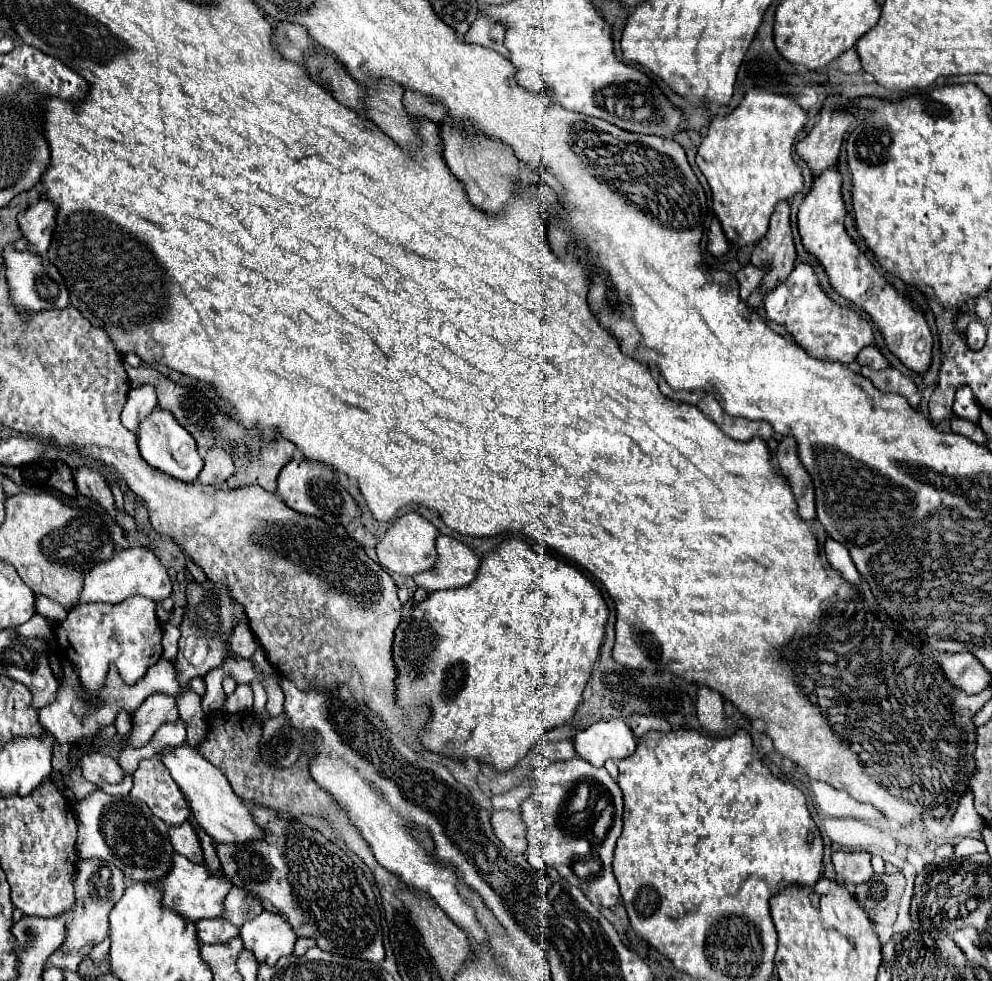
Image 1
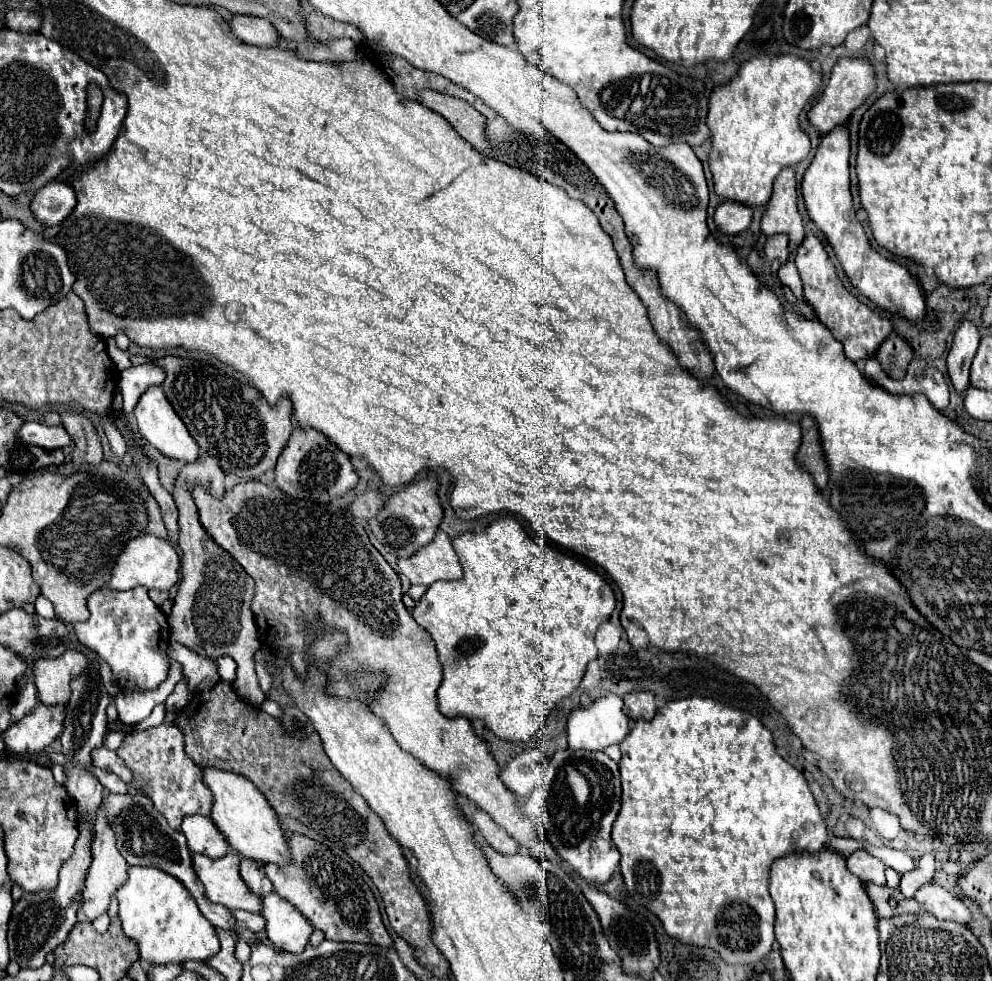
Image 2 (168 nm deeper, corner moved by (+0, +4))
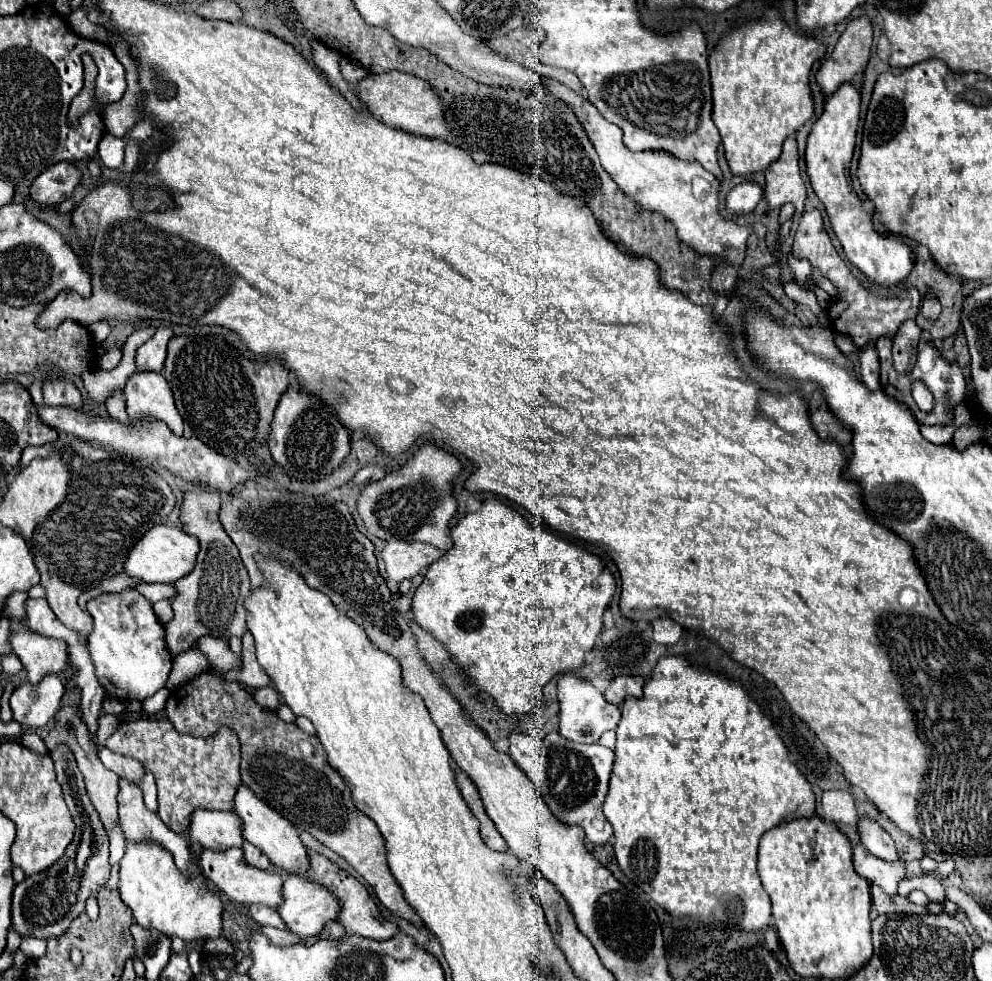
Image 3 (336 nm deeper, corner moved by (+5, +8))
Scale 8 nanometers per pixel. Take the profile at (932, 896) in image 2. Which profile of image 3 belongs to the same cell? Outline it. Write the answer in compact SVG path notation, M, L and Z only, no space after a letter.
M865 817L859 821L859 833L861 833L861 843L879 859L885 861L899 861L901 855L893 843L893 839L887 835L885 829L879 827L879 823L871 817Z

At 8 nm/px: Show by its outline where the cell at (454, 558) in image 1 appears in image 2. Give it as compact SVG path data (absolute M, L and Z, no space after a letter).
M438 531L432 543L422 547L418 553L398 559L400 573L414 585L432 585L438 579L458 579L462 577L462 567L458 555L452 547L452 539Z

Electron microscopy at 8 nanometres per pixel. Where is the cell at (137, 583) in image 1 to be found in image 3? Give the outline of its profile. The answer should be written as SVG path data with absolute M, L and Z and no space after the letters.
M155 525L151 527L131 549L125 565L123 565L123 573L135 579L141 579L145 583L175 583L177 579L185 577L195 563L199 551L199 543L197 539L193 539L191 535L187 535L181 527L171 527L171 525Z

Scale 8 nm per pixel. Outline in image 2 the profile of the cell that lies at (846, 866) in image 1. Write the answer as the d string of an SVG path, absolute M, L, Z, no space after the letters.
M866 851L852 853L846 859L846 865L848 865L850 873L854 873L860 881L876 883L876 885L886 885L886 875L884 875L886 865L880 859L868 855Z

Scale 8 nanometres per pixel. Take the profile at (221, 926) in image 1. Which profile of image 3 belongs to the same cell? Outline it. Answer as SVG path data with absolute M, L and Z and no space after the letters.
M249 905L249 917L257 925L271 925L271 927L283 929L281 927L281 917L277 915L275 909L269 909L269 907L263 907L263 905Z

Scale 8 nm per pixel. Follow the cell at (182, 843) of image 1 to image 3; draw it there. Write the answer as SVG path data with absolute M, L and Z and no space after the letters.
M197 809L189 823L189 843L213 851L241 847L241 821L231 811Z

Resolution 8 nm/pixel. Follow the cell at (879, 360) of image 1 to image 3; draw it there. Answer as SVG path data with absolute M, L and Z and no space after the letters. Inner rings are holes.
M905 321L895 337L893 337L893 367L899 373L909 373L911 363L917 363L917 345L921 339L921 329L915 321ZM911 347L913 347L913 361L911 361Z

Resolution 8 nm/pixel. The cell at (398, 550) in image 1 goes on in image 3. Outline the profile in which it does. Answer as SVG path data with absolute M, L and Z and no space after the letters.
M425 443L401 469L389 473L377 483L369 483L359 495L357 511L369 533L383 541L393 537L401 541L421 541L431 543L439 549L449 549L449 519L457 511L457 503L451 495L451 479L459 471L461 463L455 457L431 443Z

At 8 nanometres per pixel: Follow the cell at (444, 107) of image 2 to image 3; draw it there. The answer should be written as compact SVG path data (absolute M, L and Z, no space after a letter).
M391 71L385 75L367 75L363 81L357 83L357 87L361 103L365 103L379 121L385 121L387 125L393 125L397 129L437 139L445 139L449 135L445 105L441 103L435 87L429 87L427 81L409 73Z

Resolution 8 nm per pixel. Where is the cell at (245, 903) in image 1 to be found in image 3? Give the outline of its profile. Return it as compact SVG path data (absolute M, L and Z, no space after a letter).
M243 843L243 853L245 853L245 863L247 865L251 865L255 869L263 869L263 871L267 871L271 867L267 855L263 855L261 851L257 851L257 847L253 847L249 843Z

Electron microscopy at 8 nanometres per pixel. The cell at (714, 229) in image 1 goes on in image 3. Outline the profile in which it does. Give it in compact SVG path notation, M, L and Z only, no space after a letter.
M739 183L727 193L725 207L727 207L729 213L747 215L747 213L751 213L755 209L761 195L763 195L763 189L759 185L755 185L755 183Z

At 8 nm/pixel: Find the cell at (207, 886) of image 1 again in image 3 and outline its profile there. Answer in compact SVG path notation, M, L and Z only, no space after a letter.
M227 849L227 851L201 851L199 853L199 867L207 879L211 879L229 901L251 905L259 903L265 907L275 907L281 903L281 875L275 871L257 871L255 867L249 867L243 859L241 849Z

